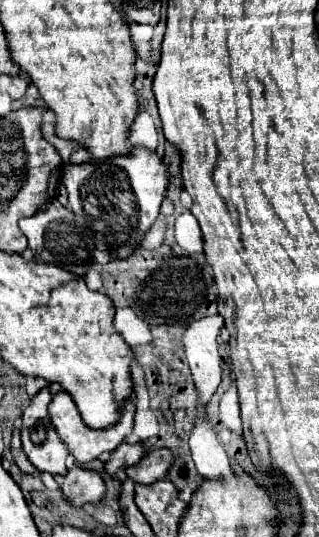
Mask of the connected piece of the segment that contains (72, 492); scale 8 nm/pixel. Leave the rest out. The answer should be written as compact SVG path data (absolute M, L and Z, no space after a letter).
M71 467L65 475L57 475L55 479L61 485L61 491L65 493L65 497L77 507L87 503L93 503L93 505L101 503L107 491L101 473L93 469Z

